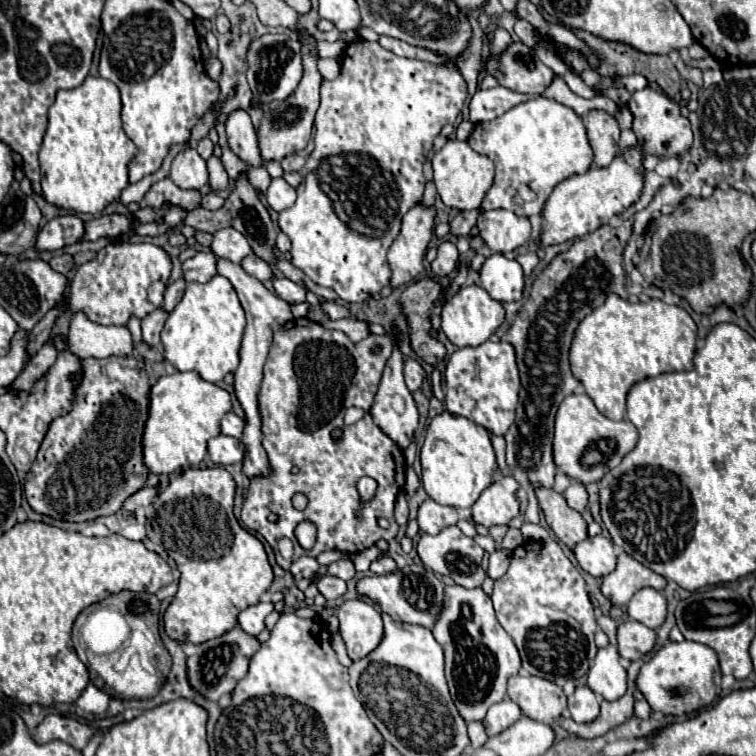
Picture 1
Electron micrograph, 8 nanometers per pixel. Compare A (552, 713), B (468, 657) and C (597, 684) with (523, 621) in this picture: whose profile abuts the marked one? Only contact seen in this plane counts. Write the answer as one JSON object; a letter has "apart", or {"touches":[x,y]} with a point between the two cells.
{"A":{"touches":[542,677]},"B":{"touches":[506,631]},"C":{"touches":[591,664]}}

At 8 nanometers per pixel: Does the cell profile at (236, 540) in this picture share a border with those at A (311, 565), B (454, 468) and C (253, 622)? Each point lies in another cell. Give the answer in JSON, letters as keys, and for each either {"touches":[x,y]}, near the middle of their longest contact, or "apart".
{"A":"apart","B":"apart","C":{"touches":[244,609]}}

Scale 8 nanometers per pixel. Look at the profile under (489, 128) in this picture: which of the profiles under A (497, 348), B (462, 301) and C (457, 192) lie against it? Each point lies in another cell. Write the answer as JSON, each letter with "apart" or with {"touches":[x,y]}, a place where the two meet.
{"A":"apart","B":"apart","C":{"touches":[492,163]}}

